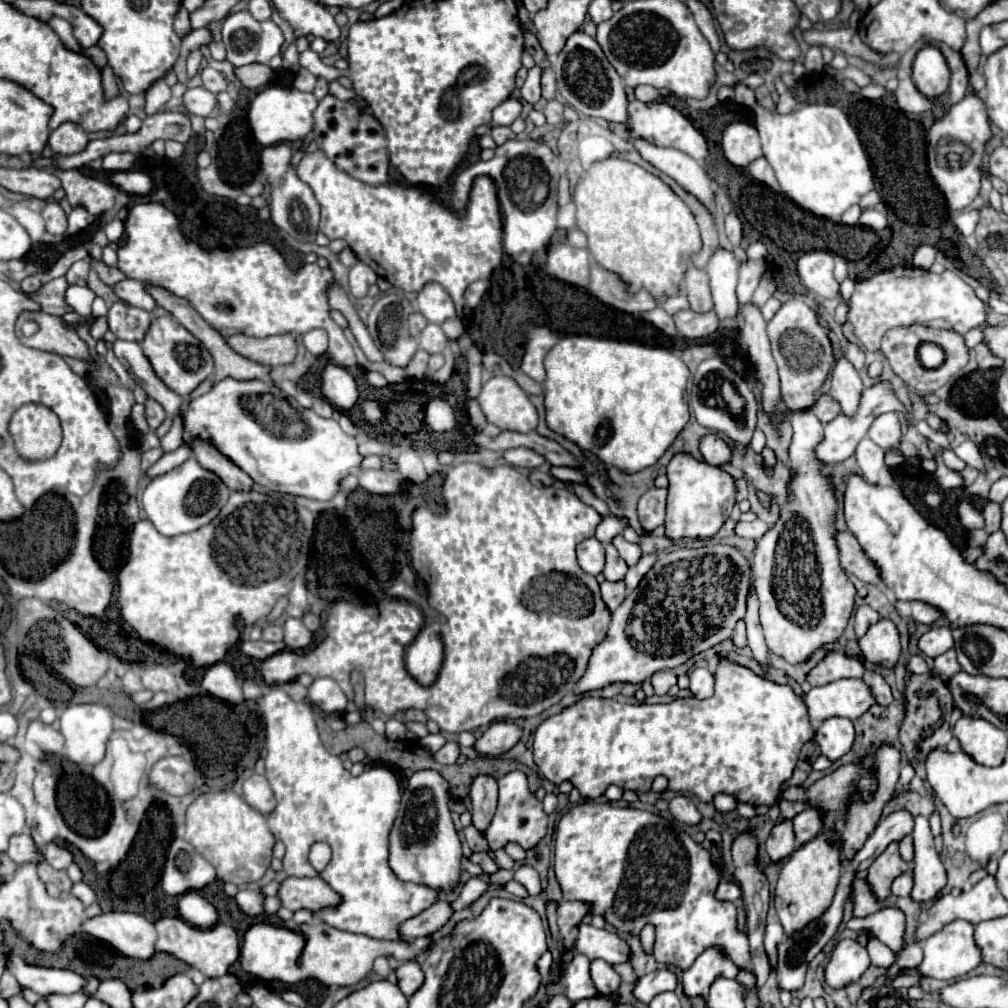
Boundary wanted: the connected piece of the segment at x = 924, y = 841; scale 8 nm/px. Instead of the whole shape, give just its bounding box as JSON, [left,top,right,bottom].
[913,817,945,901]

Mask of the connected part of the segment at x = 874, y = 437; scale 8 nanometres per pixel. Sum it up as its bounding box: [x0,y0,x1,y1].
[869,413,901,449]

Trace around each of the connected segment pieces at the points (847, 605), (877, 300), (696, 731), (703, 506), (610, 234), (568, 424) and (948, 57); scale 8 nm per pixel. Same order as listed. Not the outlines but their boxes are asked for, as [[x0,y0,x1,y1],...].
[[753,409,855,663],[849,267,987,351],[533,659,815,807],[665,455,735,539],[573,159,701,303],[543,335,689,473],[939,45,969,105]]

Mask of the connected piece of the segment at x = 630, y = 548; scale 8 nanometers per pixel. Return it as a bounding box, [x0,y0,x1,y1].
[613,535,641,567]

